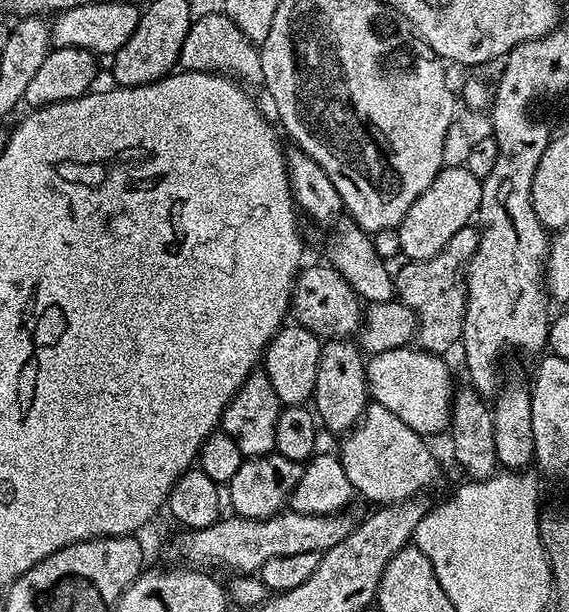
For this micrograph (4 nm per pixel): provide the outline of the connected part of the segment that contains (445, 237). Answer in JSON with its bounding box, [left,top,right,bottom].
[399,167,483,261]

